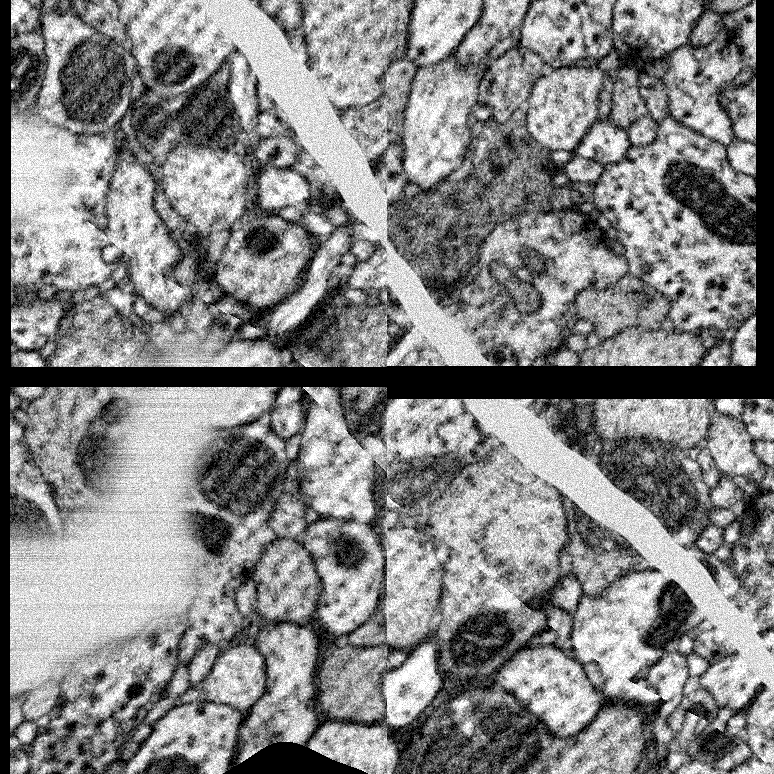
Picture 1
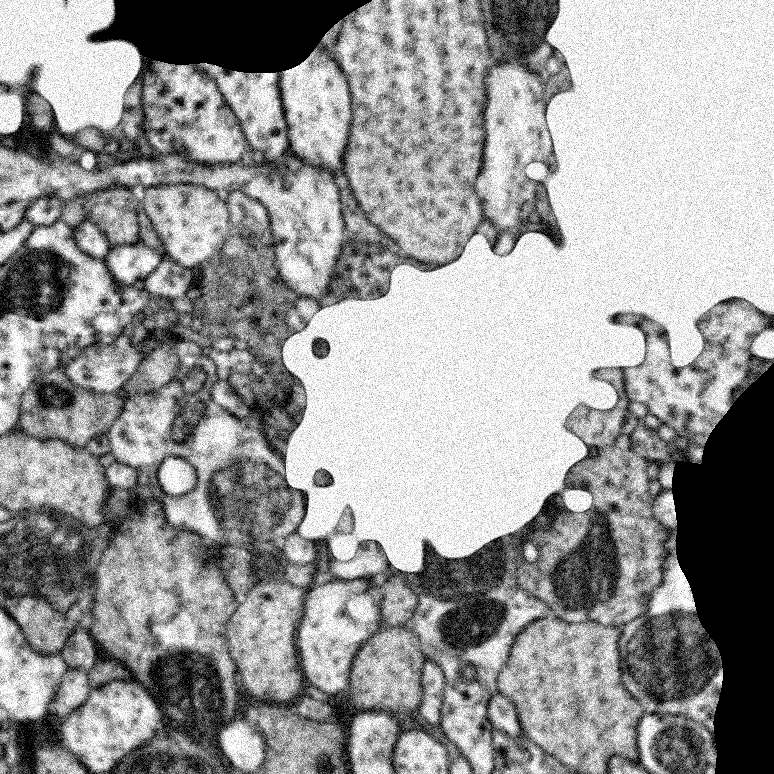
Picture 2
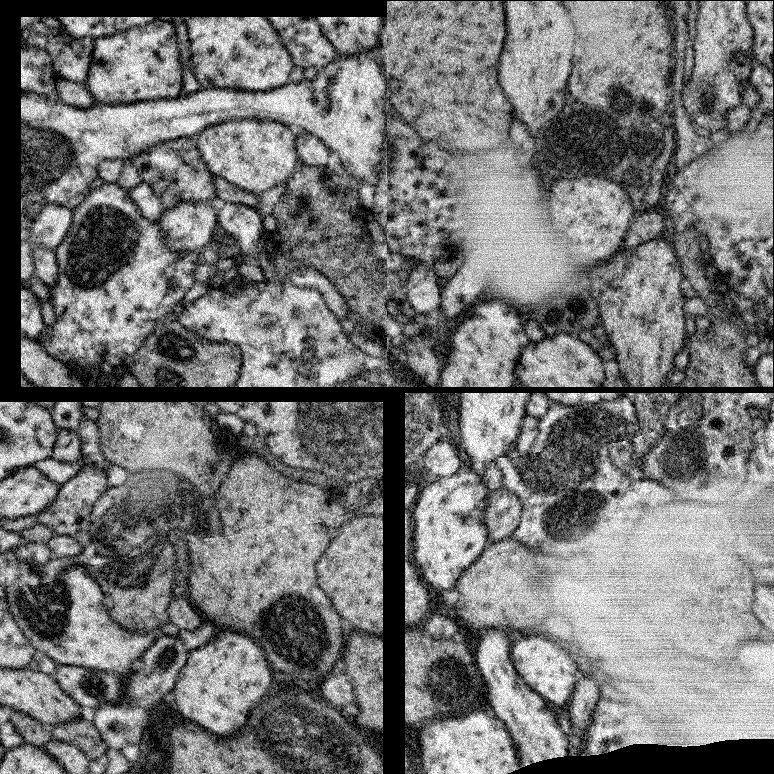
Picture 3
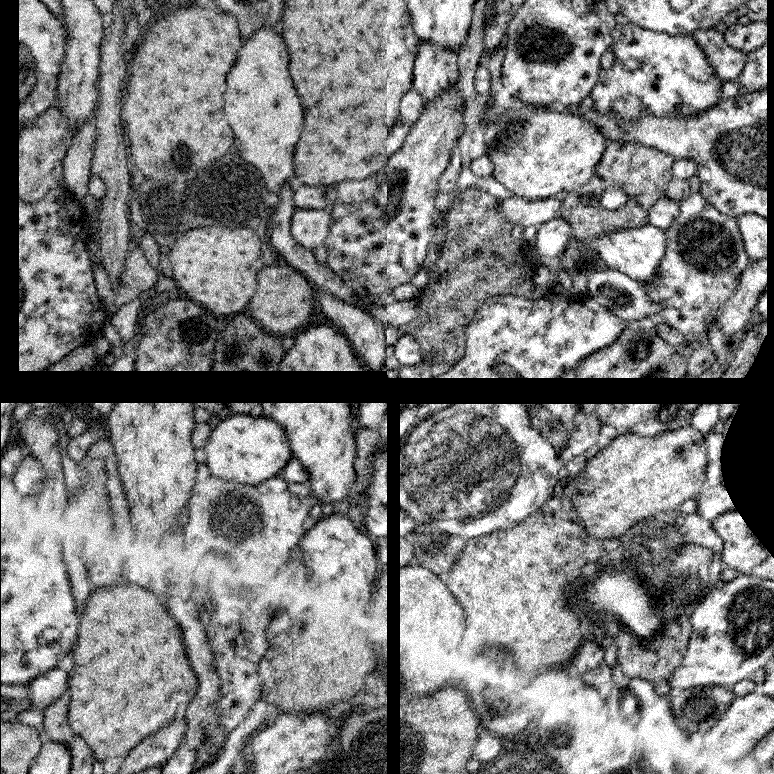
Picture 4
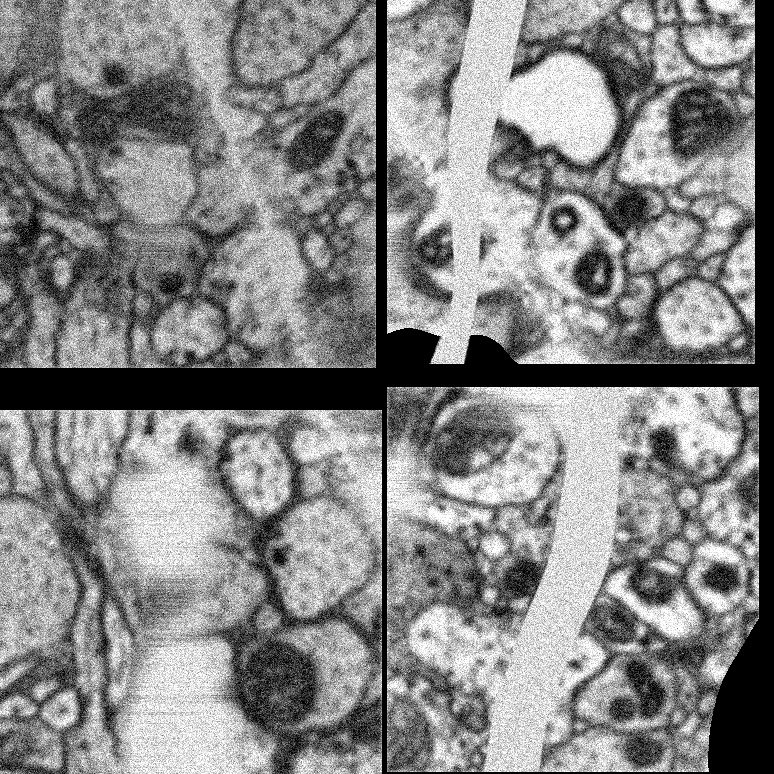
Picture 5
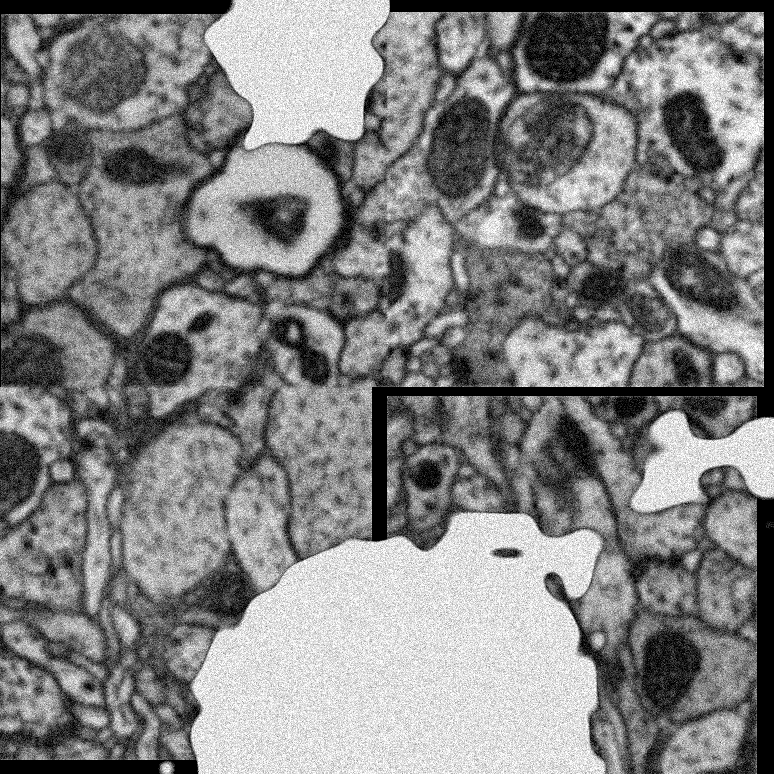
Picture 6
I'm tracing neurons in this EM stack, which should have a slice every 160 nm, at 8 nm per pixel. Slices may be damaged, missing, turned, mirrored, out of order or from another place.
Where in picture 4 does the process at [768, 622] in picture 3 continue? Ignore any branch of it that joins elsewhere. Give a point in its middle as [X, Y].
[43, 693]

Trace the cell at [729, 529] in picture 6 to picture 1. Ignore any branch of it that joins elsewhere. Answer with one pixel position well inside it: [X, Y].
[351, 563]

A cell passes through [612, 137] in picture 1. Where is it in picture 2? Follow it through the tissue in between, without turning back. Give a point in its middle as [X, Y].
[128, 265]

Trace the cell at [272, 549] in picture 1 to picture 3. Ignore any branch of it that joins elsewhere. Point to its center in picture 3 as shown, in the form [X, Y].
[503, 588]

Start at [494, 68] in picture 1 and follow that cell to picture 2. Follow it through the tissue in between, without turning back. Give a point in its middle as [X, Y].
[247, 217]

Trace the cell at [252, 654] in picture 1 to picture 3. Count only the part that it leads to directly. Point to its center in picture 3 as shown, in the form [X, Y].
[541, 664]

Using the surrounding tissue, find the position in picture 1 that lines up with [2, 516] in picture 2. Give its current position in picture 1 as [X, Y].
[686, 459]

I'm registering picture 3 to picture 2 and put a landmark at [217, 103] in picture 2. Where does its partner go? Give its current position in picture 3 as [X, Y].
[259, 35]

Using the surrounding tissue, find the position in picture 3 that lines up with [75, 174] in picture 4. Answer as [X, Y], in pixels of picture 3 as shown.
[727, 121]

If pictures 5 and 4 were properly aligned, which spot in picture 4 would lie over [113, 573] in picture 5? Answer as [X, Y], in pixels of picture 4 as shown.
[223, 667]

